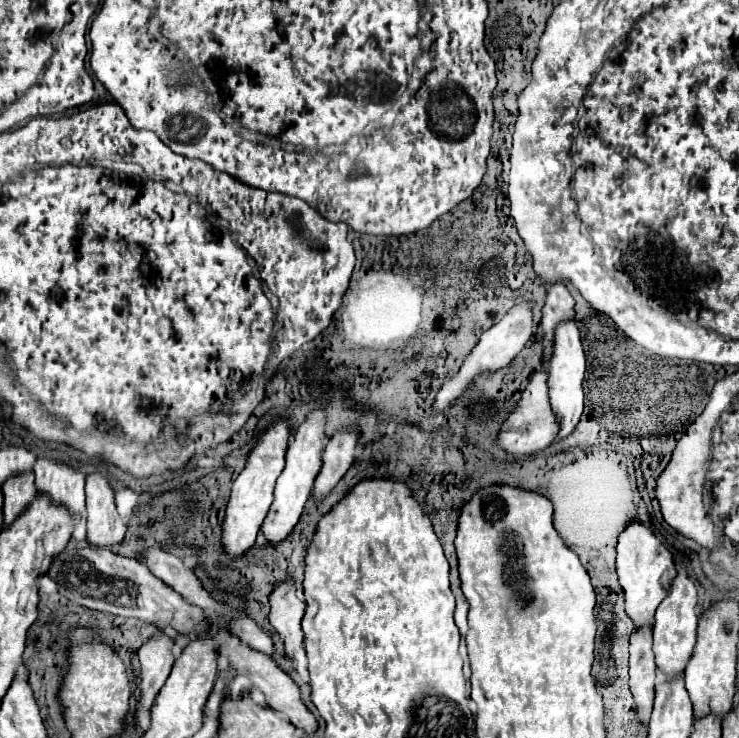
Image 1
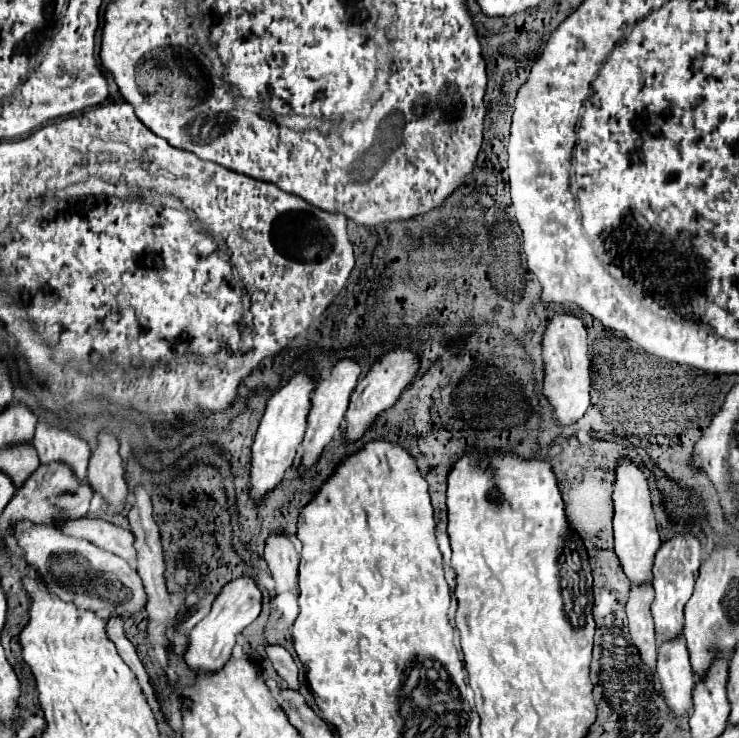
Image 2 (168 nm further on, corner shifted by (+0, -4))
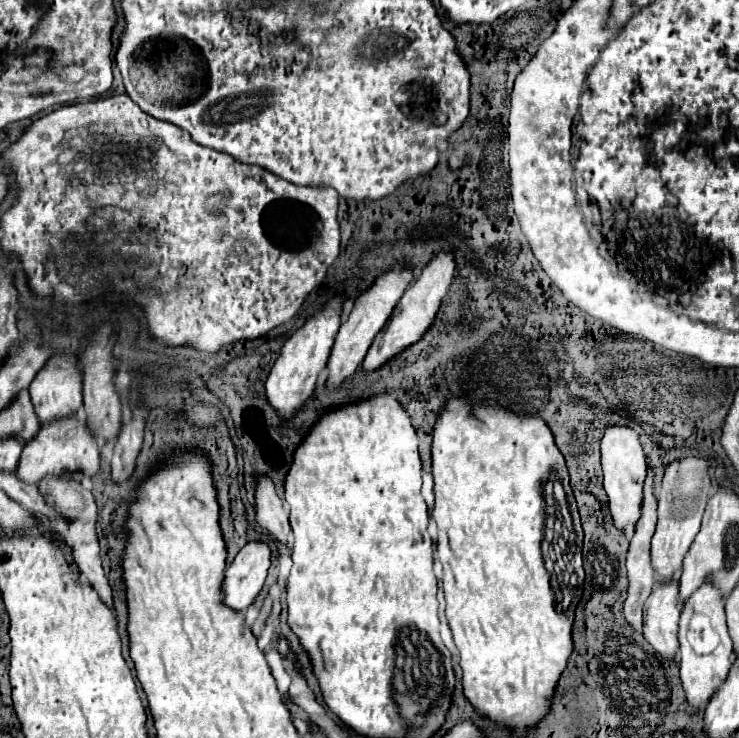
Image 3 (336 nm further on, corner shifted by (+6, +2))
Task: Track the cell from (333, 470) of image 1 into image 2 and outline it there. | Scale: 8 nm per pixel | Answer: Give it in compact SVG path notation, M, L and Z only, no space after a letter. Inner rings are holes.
M396 348L396 350L382 354L372 364L368 374L358 382L358 386L354 388L354 392L350 396L350 406L346 412L346 422L348 422L346 436L348 436L348 440L358 440L364 434L364 430L370 426L370 422L376 418L376 414L390 408L398 400L400 392L414 380L418 370L420 370L420 358L412 350Z

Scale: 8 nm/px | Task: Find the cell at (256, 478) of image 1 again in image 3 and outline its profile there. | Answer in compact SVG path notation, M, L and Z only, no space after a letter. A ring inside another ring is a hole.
M340 298L330 300L324 310L320 310L318 314L308 318L306 324L296 334L292 334L290 340L282 346L282 352L280 352L276 364L272 366L270 376L264 384L268 404L276 410L276 414L282 422L292 420L292 416L296 416L296 412L312 396L314 384L316 384L320 372L326 368L330 348L332 348L336 332L340 328L340 310L342 310L342 300Z

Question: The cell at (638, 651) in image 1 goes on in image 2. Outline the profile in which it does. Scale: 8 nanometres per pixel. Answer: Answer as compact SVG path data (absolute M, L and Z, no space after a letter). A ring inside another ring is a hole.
M634 584L630 590L630 600L626 604L632 642L640 650L642 662L650 670L656 668L656 654L658 654L654 640L654 622L650 616L652 600L654 600L652 584Z

